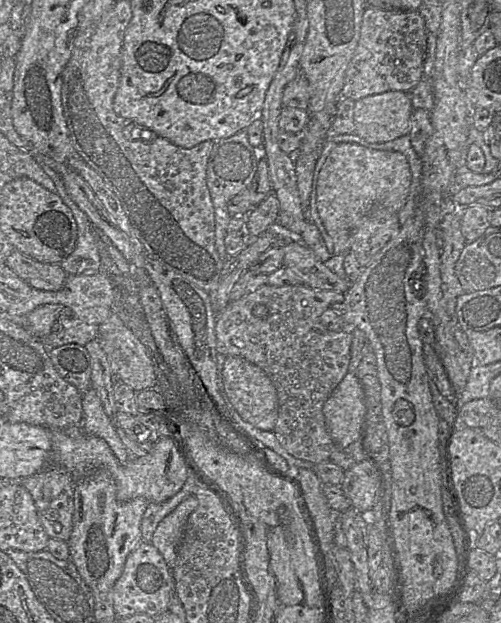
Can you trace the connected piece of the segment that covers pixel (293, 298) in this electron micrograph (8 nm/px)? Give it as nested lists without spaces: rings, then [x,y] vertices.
[[[304,284],[293,286],[263,285],[255,292],[231,301],[218,314],[216,321],[216,350],[227,356],[240,356],[260,367],[272,380],[278,398],[278,417],[273,429],[280,445],[293,457],[318,464],[329,460],[335,443],[329,434],[323,414],[323,406],[331,393],[348,372],[352,326],[341,331],[325,328],[320,317],[323,312],[344,300],[344,293],[316,290]]]

